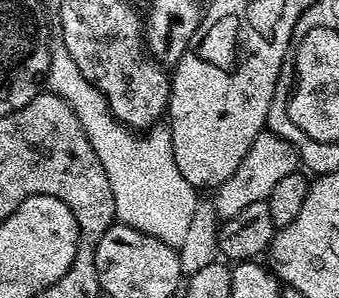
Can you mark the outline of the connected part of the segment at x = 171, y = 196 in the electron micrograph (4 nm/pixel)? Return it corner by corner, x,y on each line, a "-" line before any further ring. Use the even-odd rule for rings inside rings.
63,46
54,47
49,53
47,88
76,114
99,162
103,162
107,182
111,182
111,194
115,194
117,220
178,249
190,229
199,192
179,174
179,166
175,166
175,150
168,127
154,126
141,135
120,124
111,114
101,91
79,74
79,66
75,66
75,60

